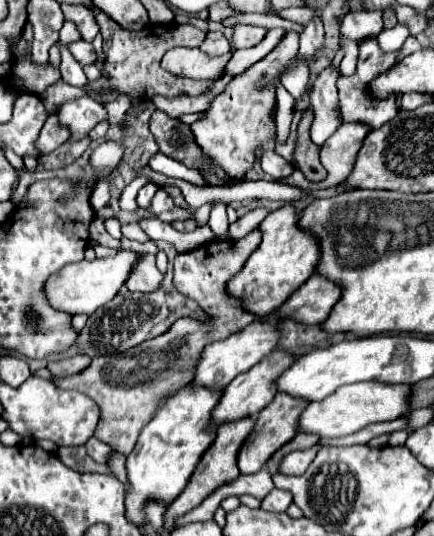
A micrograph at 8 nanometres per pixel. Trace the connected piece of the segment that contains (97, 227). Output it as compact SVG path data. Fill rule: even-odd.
M95 217L89 226L90 240L96 240L100 245L112 248L112 250L124 250L122 242L112 238L105 229L104 220Z

